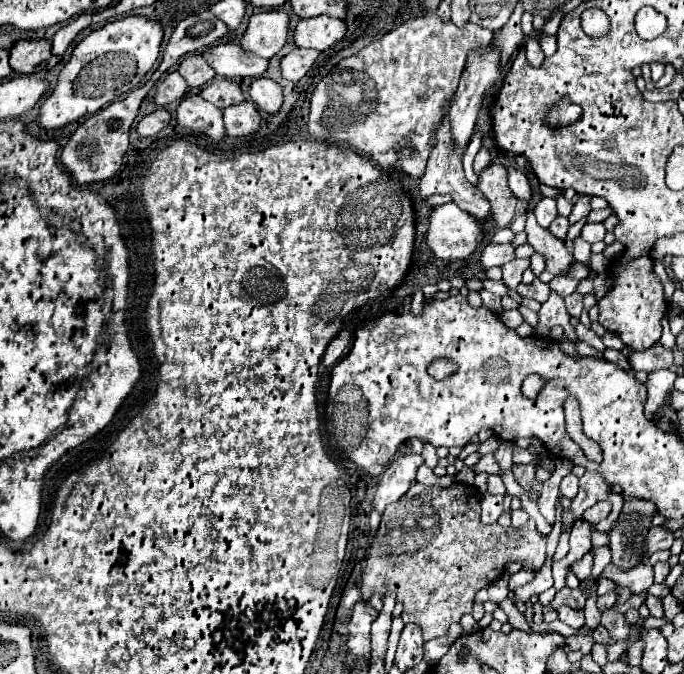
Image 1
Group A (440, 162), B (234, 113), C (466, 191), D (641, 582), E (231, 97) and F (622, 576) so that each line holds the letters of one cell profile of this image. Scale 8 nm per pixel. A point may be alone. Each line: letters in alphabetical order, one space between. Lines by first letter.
A C
B
D F
E

